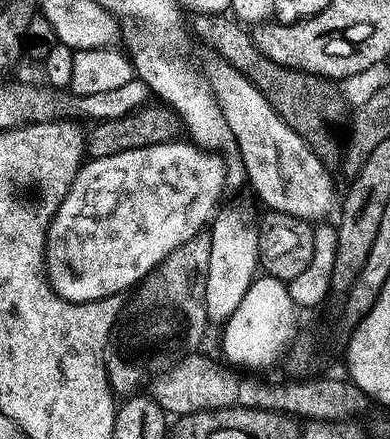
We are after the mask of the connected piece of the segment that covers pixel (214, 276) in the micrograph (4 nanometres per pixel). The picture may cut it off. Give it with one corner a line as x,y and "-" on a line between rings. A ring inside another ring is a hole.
242,205
225,206
217,212
212,223
213,237
210,269
206,275
205,301
207,319
211,326
225,326
238,311
244,297
259,272
259,228
256,217

